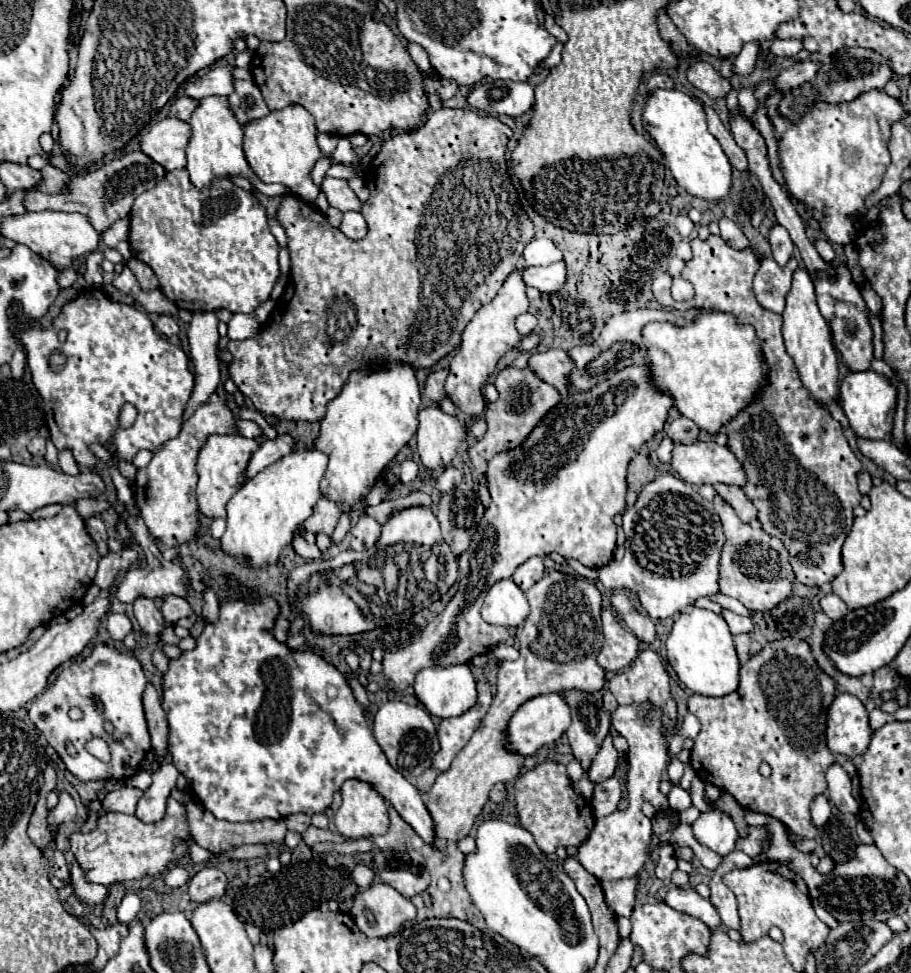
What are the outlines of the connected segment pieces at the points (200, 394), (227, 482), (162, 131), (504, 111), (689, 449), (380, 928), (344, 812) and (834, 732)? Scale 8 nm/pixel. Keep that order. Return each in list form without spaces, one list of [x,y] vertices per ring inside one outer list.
[[[193,313],[187,335],[195,367],[195,387],[183,411],[183,421],[187,421],[201,405],[209,401],[219,383],[219,359],[217,359],[219,333],[215,313]]]
[[[209,435],[197,457],[197,503],[199,511],[207,517],[225,517],[225,505],[243,485],[243,471],[251,453],[257,449],[255,439],[243,435]]]
[[[165,117],[151,125],[147,131],[139,135],[141,151],[159,163],[165,171],[185,167],[185,145],[189,141],[191,131],[185,121]]]
[[[497,81],[497,85],[475,85],[467,93],[467,103],[493,117],[509,115],[519,117],[533,105],[533,87],[529,83]]]
[[[695,441],[689,445],[675,443],[671,469],[687,483],[725,483],[743,485],[745,473],[735,455],[715,441]]]
[[[377,883],[355,895],[351,915],[367,937],[387,937],[415,917],[415,905],[397,893],[391,885]]]
[[[345,781],[341,787],[343,803],[333,817],[337,831],[345,839],[377,837],[389,829],[387,803],[371,785],[363,781]]]
[[[839,693],[827,711],[827,747],[835,755],[855,757],[871,741],[871,727],[863,703],[851,693]]]

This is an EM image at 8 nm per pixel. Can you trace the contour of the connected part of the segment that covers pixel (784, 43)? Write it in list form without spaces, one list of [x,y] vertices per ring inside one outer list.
[[[775,39],[770,47],[770,52],[776,57],[792,58],[803,49],[801,41],[796,39]]]

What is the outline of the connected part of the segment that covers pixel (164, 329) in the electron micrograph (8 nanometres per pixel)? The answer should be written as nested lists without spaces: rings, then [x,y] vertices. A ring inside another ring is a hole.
[[[159,315],[155,327],[165,335],[165,337],[175,337],[179,333],[179,325],[171,315]]]

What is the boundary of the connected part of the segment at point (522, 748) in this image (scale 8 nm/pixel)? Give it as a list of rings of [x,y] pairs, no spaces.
[[[549,693],[549,695],[533,697],[531,701],[523,703],[515,711],[515,715],[511,717],[511,721],[509,721],[507,729],[505,729],[505,747],[511,753],[517,753],[521,757],[529,757],[537,749],[541,749],[543,745],[555,743],[565,733],[569,723],[571,723],[571,713],[567,709],[567,703],[563,701],[561,693]]]

